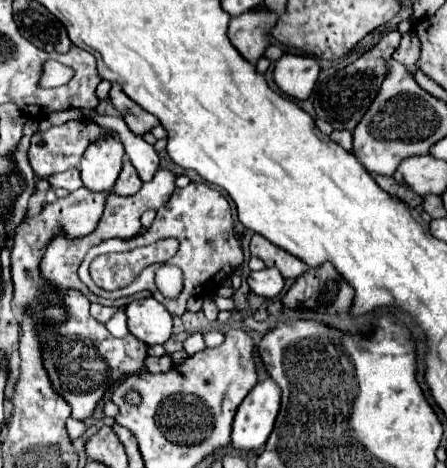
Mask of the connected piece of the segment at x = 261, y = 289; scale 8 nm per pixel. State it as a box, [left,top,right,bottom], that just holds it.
[248,268,284,298]

